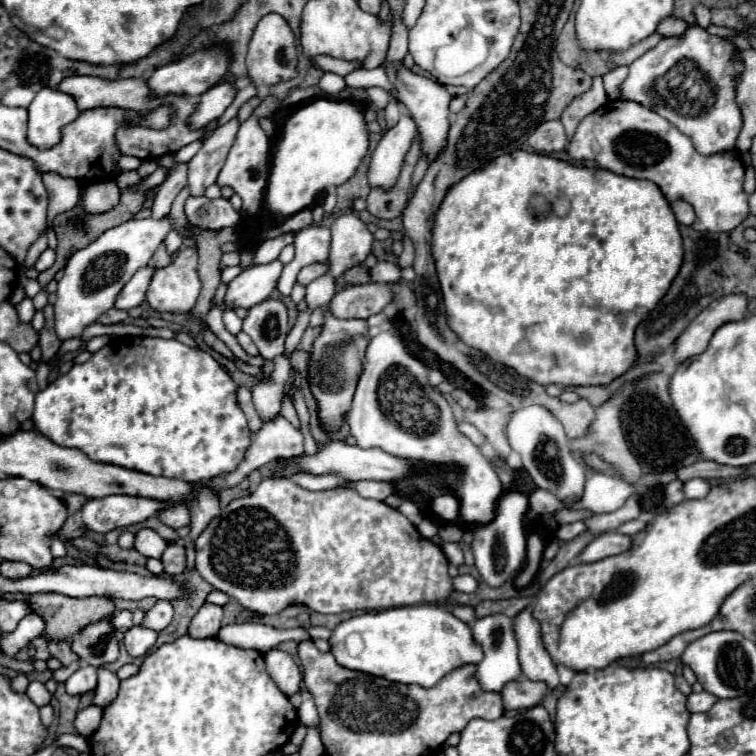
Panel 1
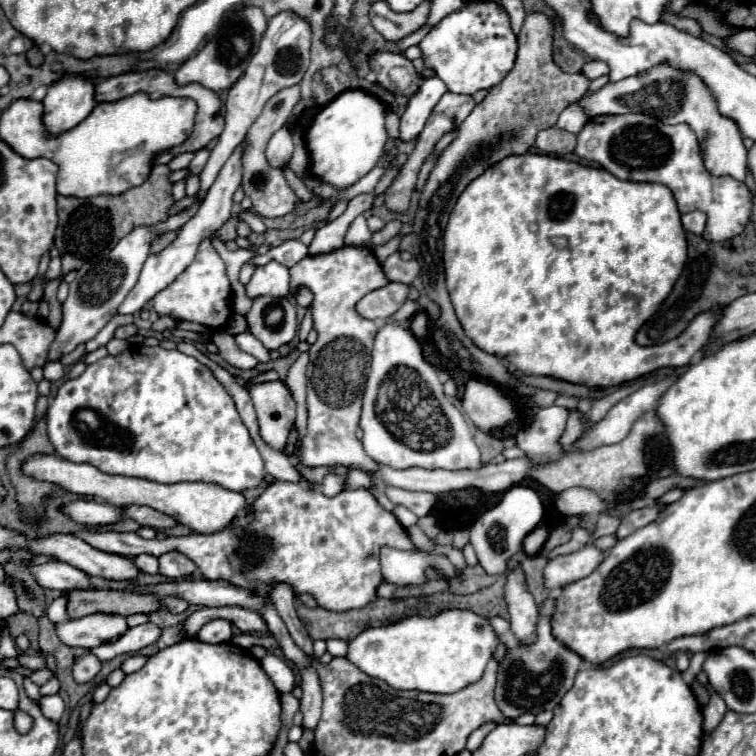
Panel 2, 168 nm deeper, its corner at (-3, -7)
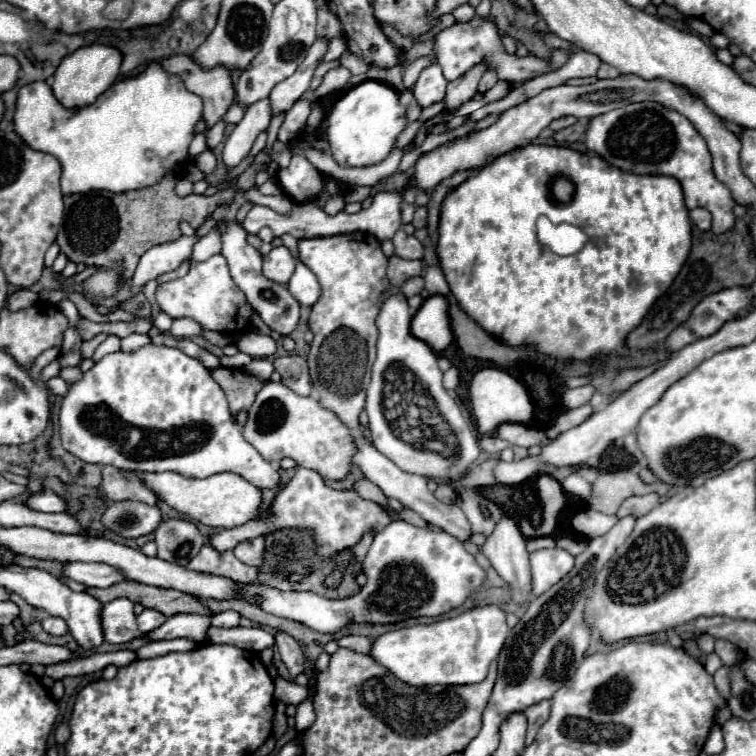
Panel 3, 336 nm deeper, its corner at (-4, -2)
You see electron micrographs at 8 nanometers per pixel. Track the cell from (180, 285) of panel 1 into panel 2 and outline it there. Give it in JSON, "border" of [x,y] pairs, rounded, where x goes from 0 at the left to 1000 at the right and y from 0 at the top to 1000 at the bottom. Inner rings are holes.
{"border":[[[271,317],[261,331],[258,347],[229,376],[224,376],[202,394],[202,407],[208,415],[218,415],[231,423],[250,423],[269,429],[276,437],[292,437],[303,431],[300,426],[306,423],[308,415],[303,394],[306,394],[306,376],[300,368],[298,347],[290,341],[279,320]]]}

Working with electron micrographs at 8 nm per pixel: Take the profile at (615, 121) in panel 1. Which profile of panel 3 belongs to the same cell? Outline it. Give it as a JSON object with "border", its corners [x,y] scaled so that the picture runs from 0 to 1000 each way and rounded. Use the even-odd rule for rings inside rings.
{"border":[[[854,134],[833,136],[823,144],[791,152],[780,157],[775,171],[778,200],[786,200],[807,218],[841,229],[841,231],[886,231],[894,234],[905,250],[905,269],[910,276],[931,274],[942,282],[942,306],[947,311],[960,308],[971,300],[971,261],[966,250],[944,234],[939,200],[921,173],[921,168],[899,149],[884,147],[881,142]]]}

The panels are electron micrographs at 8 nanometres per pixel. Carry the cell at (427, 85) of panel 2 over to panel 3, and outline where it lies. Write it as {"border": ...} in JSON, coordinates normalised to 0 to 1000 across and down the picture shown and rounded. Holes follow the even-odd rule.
{"border":[[[571,83],[569,89],[563,89],[556,97],[550,112],[545,115],[545,123],[548,123],[550,134],[553,134],[553,139],[561,144],[561,142],[569,142],[569,139],[582,136],[587,131],[590,112],[593,112],[593,107],[587,104],[582,86]]]}

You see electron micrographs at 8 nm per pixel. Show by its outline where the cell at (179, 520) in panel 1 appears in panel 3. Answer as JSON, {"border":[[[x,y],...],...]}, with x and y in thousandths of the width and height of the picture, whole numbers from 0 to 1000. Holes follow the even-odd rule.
{"border":[[[135,618],[135,652],[146,663],[185,663],[193,668],[206,668],[209,660],[196,647],[183,642],[177,623],[164,623],[153,618]]]}

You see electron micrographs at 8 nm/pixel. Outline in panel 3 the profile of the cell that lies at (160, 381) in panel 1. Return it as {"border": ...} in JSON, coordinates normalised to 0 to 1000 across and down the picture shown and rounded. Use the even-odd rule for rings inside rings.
{"border":[[[193,456],[177,467],[164,467],[164,464],[156,464],[156,467],[146,467],[140,470],[135,478],[130,478],[119,491],[111,493],[108,501],[103,501],[101,507],[95,507],[90,512],[90,520],[82,525],[82,536],[79,536],[79,578],[82,578],[82,589],[90,599],[95,599],[98,604],[114,610],[114,612],[127,612],[127,615],[148,615],[148,618],[156,618],[156,620],[167,620],[167,623],[228,623],[228,626],[235,626],[241,631],[254,631],[254,634],[270,634],[270,631],[278,631],[278,628],[286,628],[286,626],[296,626],[296,623],[304,623],[304,626],[312,626],[317,631],[323,631],[328,639],[333,639],[336,644],[341,647],[365,647],[368,639],[370,639],[370,631],[368,631],[368,620],[362,612],[352,610],[320,575],[320,565],[312,560],[310,549],[304,546],[304,538],[302,538],[302,528],[296,522],[296,517],[291,515],[291,509],[280,501],[280,493],[259,475],[249,472],[246,467],[241,467],[238,462],[233,459],[217,459],[217,456]]]}

